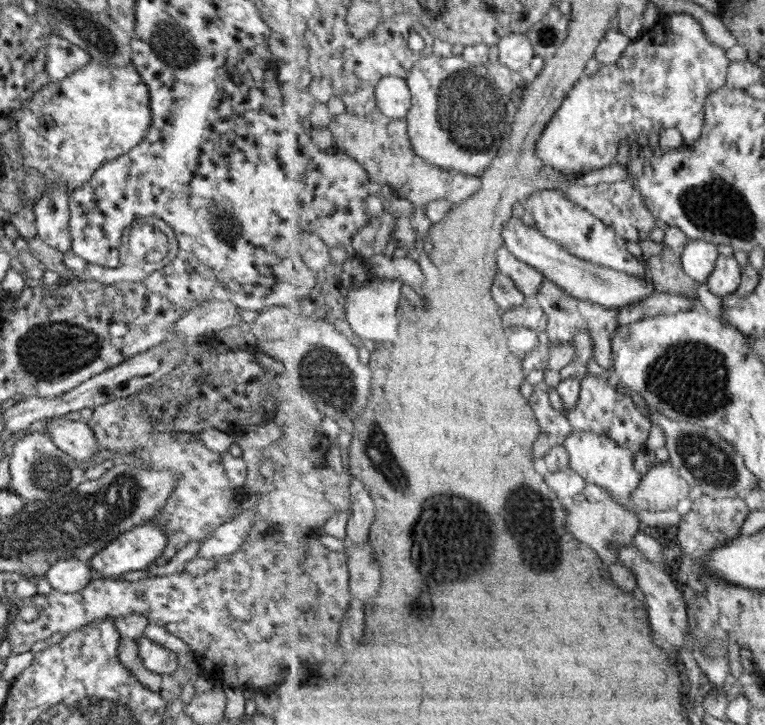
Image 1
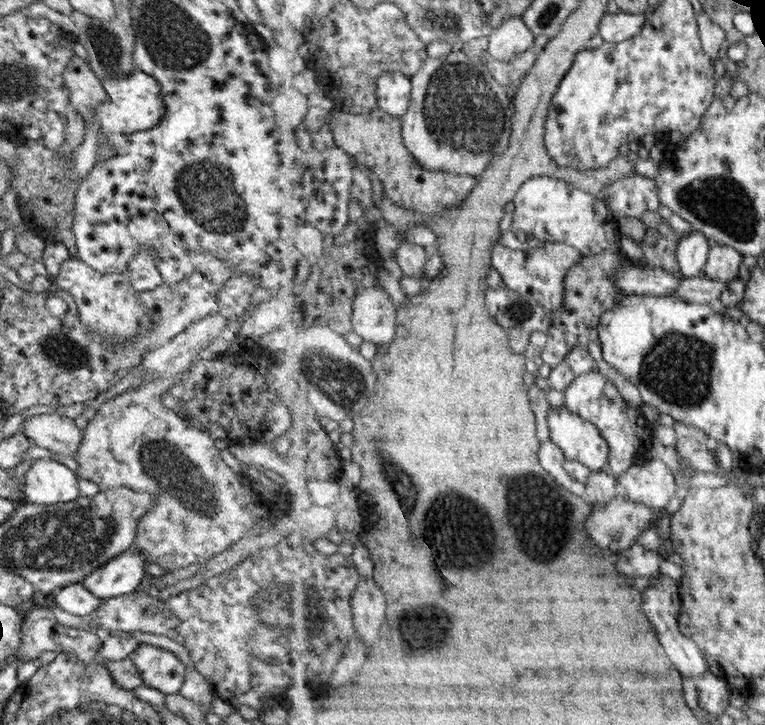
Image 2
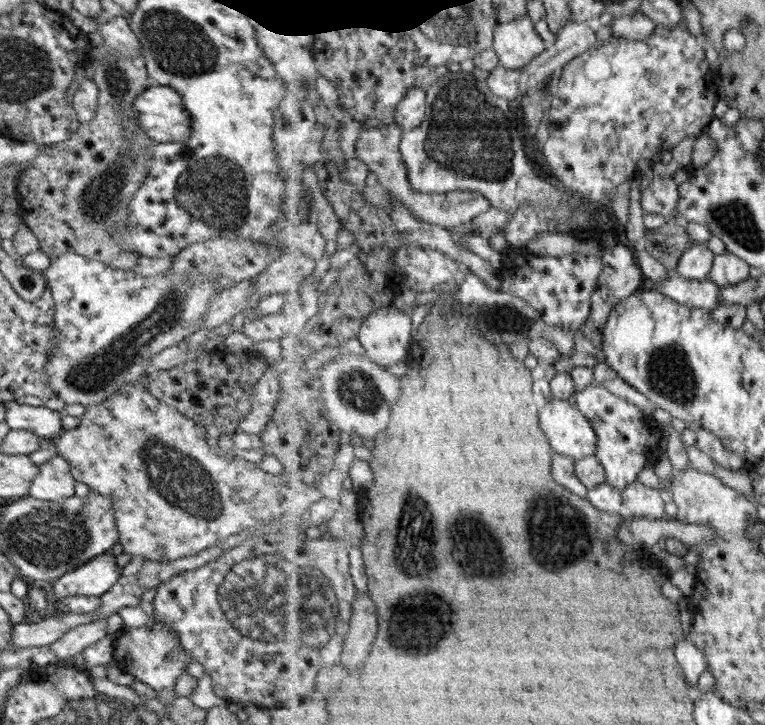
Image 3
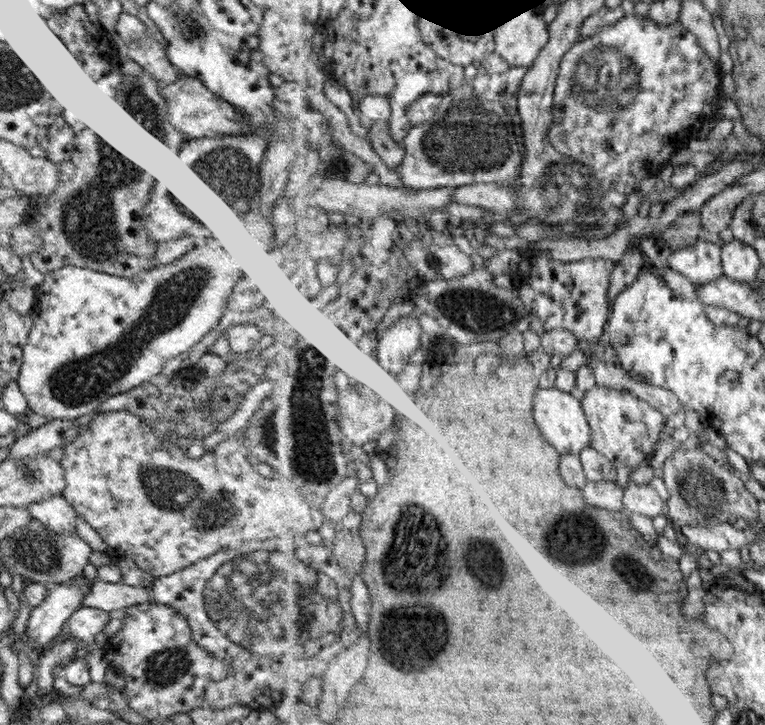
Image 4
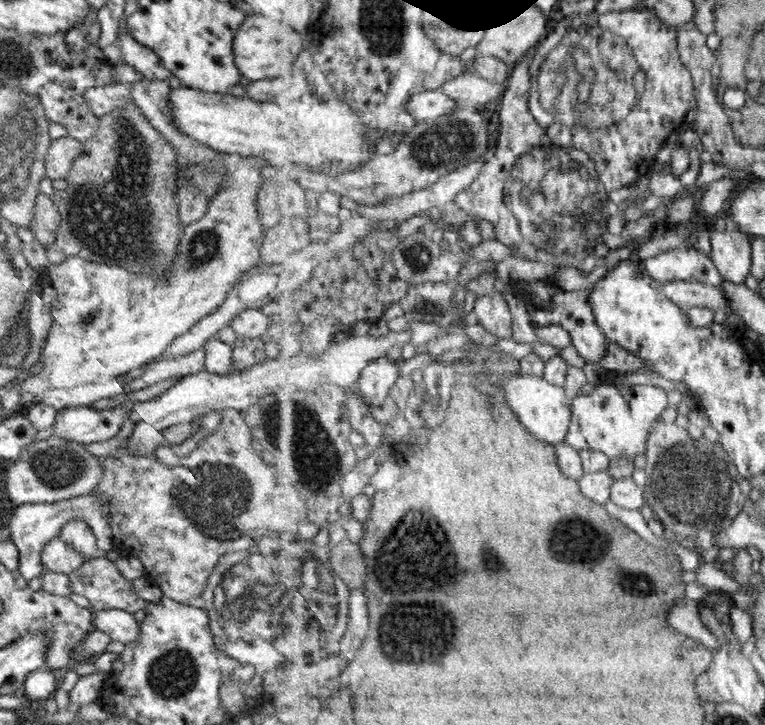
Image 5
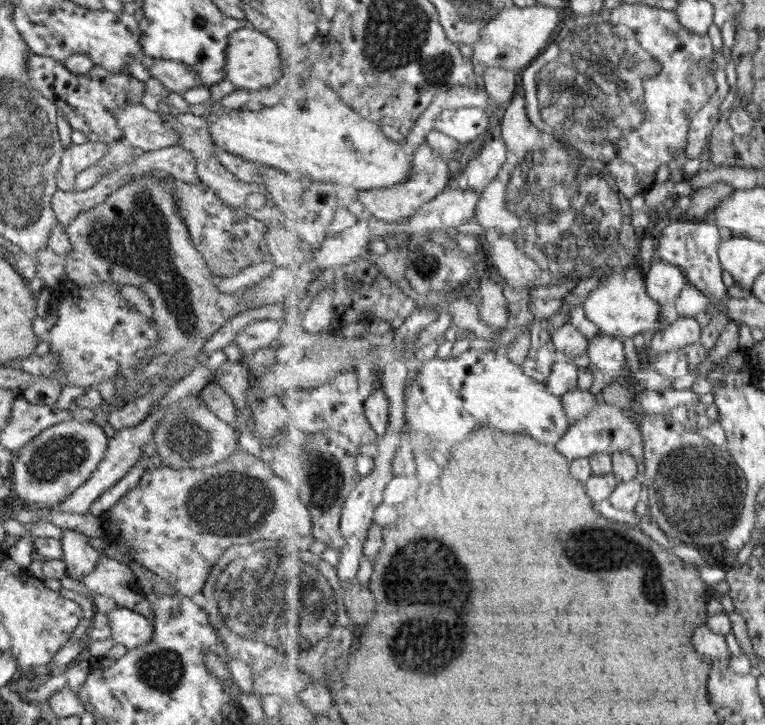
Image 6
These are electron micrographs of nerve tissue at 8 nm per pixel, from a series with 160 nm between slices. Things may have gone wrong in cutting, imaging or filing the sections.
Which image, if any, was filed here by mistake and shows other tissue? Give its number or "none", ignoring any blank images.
none

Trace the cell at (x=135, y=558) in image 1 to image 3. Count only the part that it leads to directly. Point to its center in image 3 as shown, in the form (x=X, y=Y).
(x=93, y=578)

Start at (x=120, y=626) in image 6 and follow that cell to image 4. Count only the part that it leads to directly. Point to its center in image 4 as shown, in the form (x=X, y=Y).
(x=85, y=623)

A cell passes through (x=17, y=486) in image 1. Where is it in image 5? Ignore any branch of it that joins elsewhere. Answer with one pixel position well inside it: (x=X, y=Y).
(x=76, y=534)

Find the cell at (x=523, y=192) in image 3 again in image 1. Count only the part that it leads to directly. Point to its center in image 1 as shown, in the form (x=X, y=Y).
(x=459, y=119)

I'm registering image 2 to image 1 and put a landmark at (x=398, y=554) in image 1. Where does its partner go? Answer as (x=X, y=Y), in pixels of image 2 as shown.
(x=404, y=562)

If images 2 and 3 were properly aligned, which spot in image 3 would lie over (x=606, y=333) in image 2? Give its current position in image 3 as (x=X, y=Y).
(x=612, y=341)

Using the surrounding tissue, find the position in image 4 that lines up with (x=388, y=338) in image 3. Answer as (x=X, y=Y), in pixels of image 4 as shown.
(x=397, y=329)

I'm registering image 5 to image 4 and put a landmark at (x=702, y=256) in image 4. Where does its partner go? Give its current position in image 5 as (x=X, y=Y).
(x=688, y=255)

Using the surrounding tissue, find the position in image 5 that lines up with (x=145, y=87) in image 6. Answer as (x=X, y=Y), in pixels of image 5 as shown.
(x=138, y=80)

